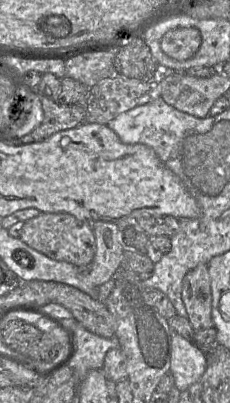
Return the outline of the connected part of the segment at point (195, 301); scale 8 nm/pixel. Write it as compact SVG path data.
M201 263L185 275L182 281L182 300L187 318L195 331L214 327L208 264Z

